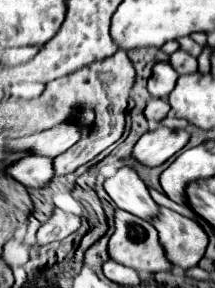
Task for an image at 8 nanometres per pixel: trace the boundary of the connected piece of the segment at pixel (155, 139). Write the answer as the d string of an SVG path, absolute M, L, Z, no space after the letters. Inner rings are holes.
M158 126L152 132L142 134L142 138L132 148L132 158L142 166L160 166L188 142L190 134L186 130L172 132L166 126Z

